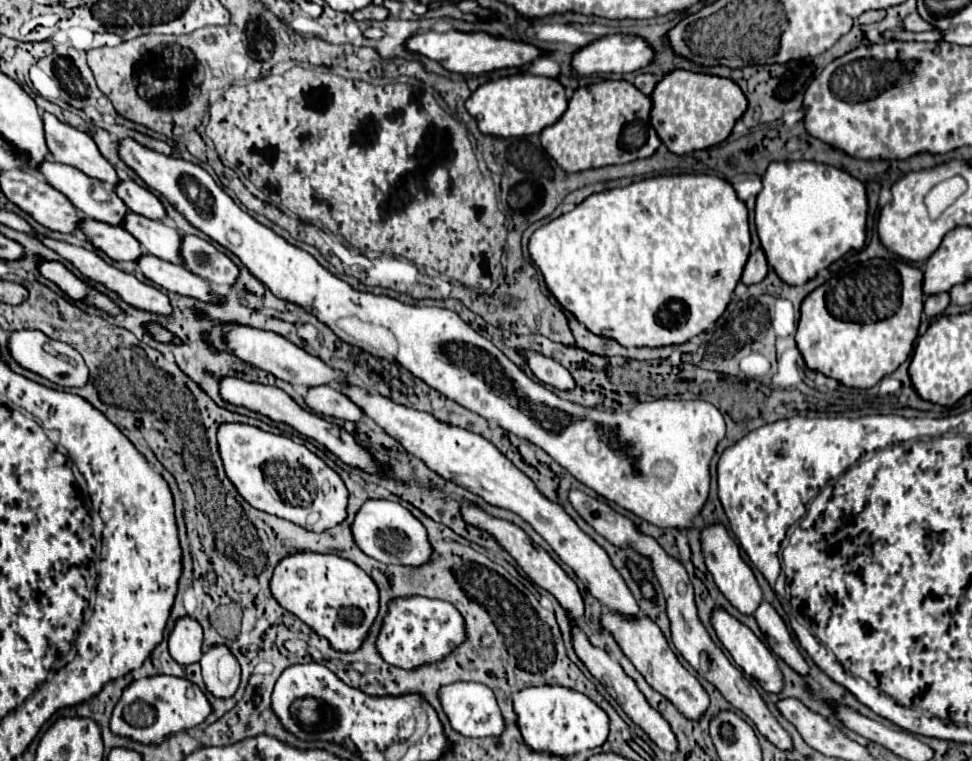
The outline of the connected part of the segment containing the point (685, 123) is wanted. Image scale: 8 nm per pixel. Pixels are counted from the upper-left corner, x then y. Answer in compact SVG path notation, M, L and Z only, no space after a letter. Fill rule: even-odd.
M675 70L667 74L651 94L651 124L673 154L687 154L721 144L733 132L735 122L747 112L743 90L729 78Z

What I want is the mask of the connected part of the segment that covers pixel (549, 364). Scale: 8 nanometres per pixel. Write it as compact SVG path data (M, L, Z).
M517 348L517 352L527 360L529 368L533 370L533 374L549 384L549 386L555 386L559 390L571 390L575 388L575 382L569 374L567 368L563 368L559 362L555 362L553 358L547 358L543 356L541 352L535 352L535 350L525 350L525 348Z

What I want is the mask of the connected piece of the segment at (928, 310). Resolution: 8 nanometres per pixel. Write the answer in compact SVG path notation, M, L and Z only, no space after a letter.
M947 292L925 296L925 314L927 316L939 316L949 306L949 302L951 302L951 298Z

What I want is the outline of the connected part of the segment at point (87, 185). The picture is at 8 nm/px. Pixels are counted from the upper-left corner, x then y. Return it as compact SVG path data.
M45 160L39 168L39 172L47 178L47 182L57 188L59 192L63 192L71 204L85 216L85 218L93 218L97 222L109 222L109 226L121 226L121 222L125 222L125 214L129 212L129 208L125 206L125 202L121 202L121 198L115 194L115 188L107 182L95 180L85 176L81 170L53 162L53 160Z

